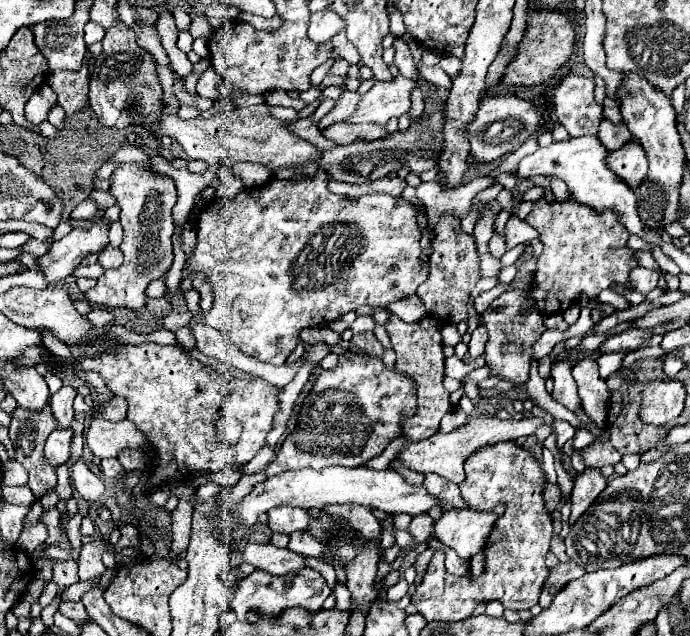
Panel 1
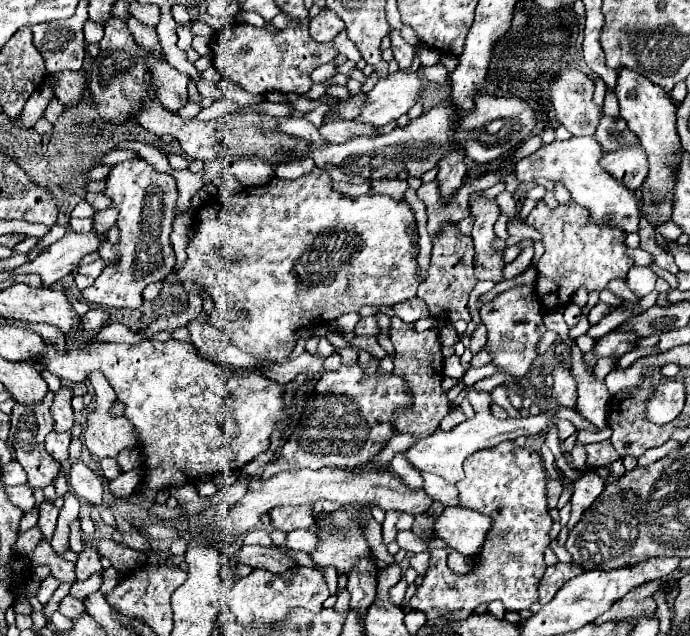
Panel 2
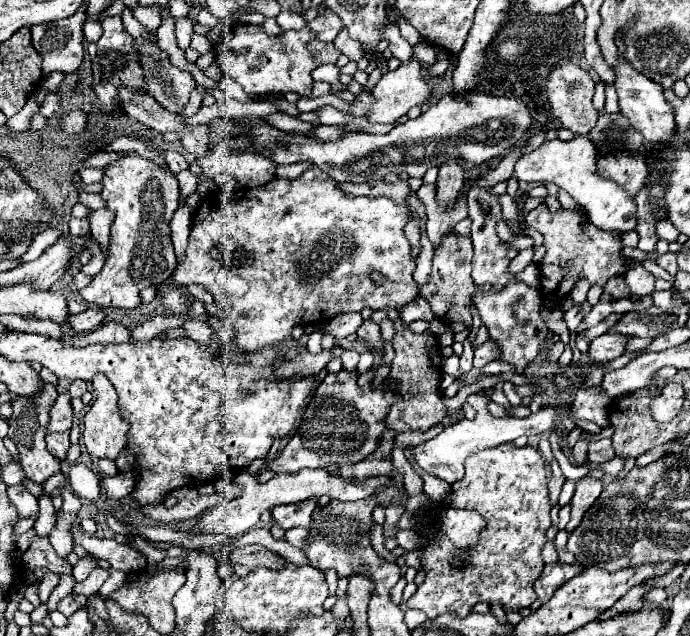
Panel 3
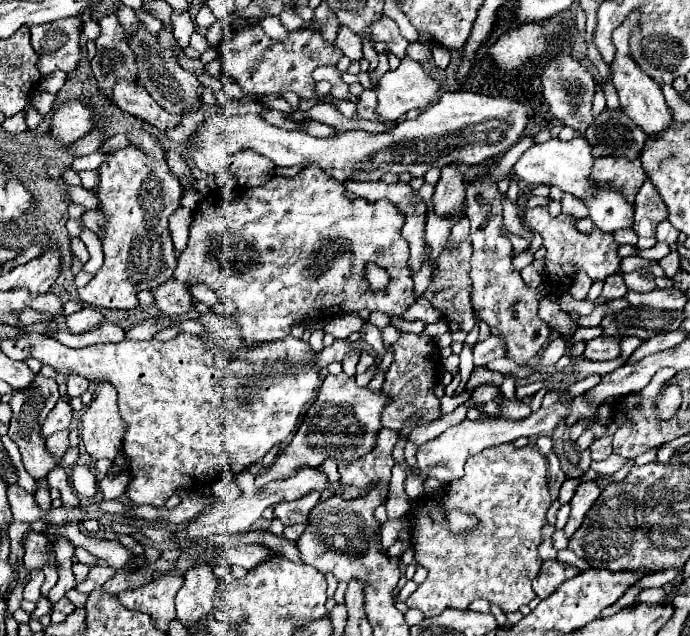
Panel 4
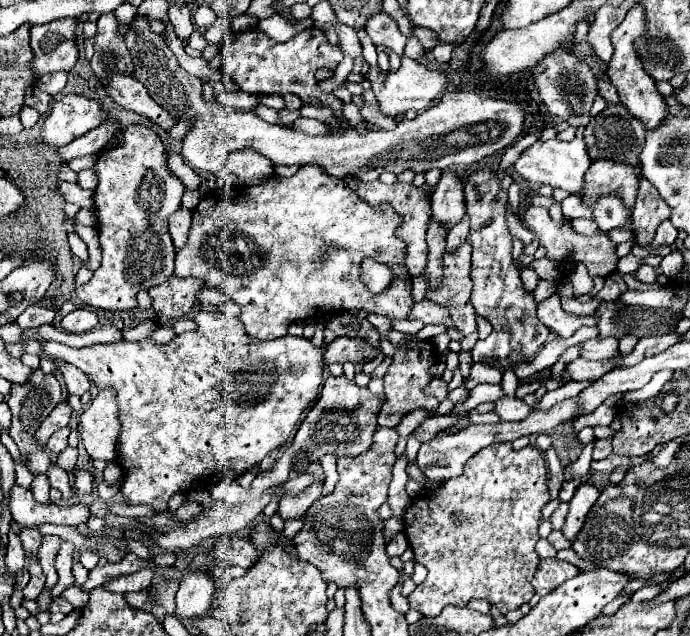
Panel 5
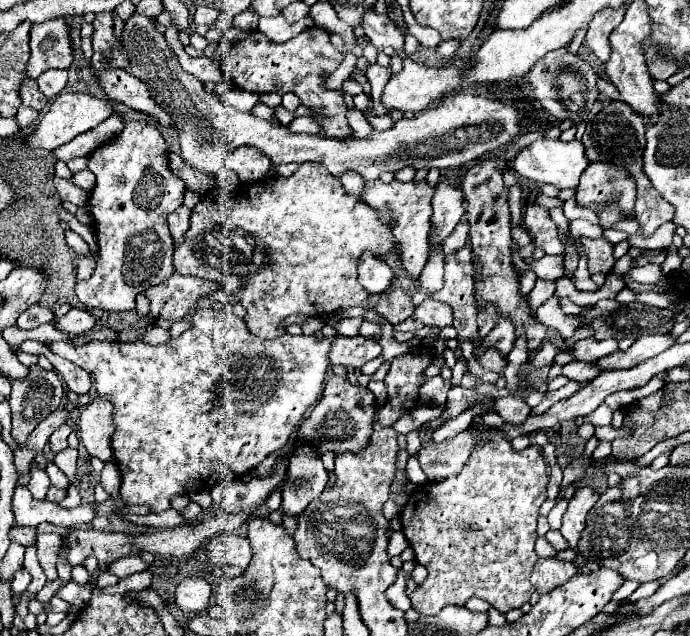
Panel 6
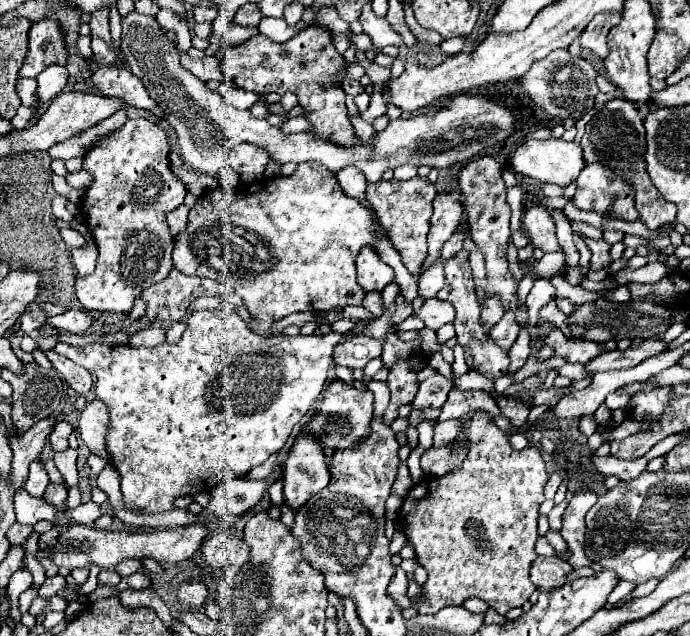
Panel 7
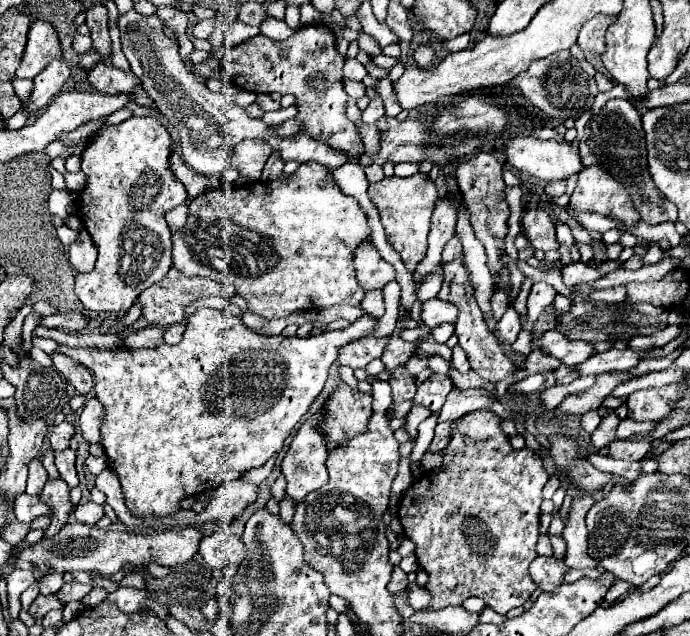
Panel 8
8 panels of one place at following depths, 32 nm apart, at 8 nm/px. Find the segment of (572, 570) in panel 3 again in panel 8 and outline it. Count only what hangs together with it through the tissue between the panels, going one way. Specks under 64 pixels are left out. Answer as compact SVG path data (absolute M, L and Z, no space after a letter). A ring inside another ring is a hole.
M538 556L530 564L530 576L538 584L538 588L544 590L544 592L550 592L556 586L560 586L564 582L566 572L568 572L568 566L562 560L556 560L556 558Z

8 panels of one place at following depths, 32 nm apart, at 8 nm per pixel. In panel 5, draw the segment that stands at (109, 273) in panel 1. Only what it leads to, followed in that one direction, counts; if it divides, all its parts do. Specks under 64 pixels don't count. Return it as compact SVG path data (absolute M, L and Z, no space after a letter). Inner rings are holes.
M132 124L122 136L120 144L98 154L92 168L98 176L94 212L98 216L102 262L86 284L76 286L80 302L100 310L132 310L140 290L158 286L174 274L168 216L180 208L186 190L182 180L168 170L166 148L150 126Z

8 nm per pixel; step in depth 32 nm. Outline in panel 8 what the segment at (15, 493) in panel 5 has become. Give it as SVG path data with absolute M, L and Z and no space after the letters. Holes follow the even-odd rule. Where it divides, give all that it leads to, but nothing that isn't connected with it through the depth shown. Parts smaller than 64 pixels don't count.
M22 494L22 496L16 498L14 514L16 514L16 520L20 520L24 524L30 524L38 516L48 516L48 508L44 504L40 504L36 496ZM89 501L85 504L79 504L78 508L74 510L74 518L78 522L84 522L84 524L95 525L100 518L102 518L102 506Z

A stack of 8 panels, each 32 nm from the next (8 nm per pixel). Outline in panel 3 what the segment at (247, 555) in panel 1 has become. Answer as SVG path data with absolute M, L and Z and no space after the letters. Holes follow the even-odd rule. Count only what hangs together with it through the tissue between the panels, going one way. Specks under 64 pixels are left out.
M238 546L238 548L230 550L230 562L232 564L242 564L242 566L254 570L258 566L282 568L286 560L282 556L278 556L276 552L270 552L264 546Z

